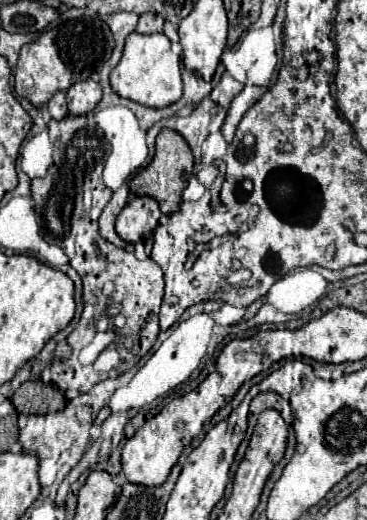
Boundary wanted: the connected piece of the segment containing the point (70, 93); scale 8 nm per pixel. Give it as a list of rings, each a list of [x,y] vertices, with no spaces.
[[[87,78],[83,82],[73,84],[67,90],[67,104],[69,104],[69,114],[87,114],[91,112],[103,98],[101,86],[97,80]]]

